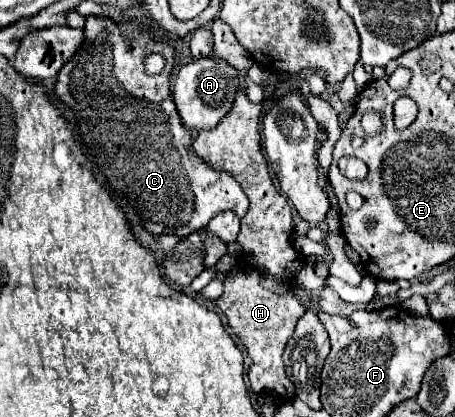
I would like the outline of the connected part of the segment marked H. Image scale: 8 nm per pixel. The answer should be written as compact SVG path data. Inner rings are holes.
M240 85L230 113L226 113L212 131L200 133L194 139L192 149L204 163L214 167L216 171L230 173L242 185L242 191L250 199L250 207L246 211L246 217L242 217L240 221L240 233L236 239L242 247L240 263L224 279L224 293L214 303L226 315L228 325L238 335L248 351L248 357L252 359L248 371L252 391L272 393L278 399L290 401L294 397L294 383L284 373L282 351L286 347L286 341L292 337L298 319L316 305L316 297L296 285L296 275L304 267L304 257L292 243L292 209L286 197L282 197L274 187L266 159L260 151L260 111L262 105L254 105ZM268 275L278 285L286 285L288 291L284 295L278 295L264 289L260 283Z

